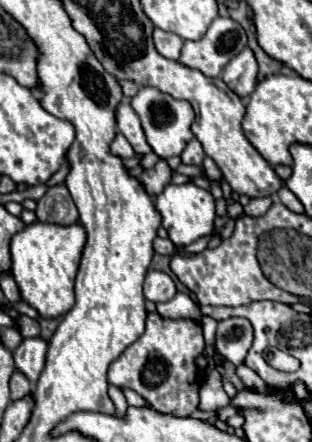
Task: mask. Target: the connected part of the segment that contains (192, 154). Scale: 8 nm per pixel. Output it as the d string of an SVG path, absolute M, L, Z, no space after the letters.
M192 138L192 140L188 142L188 146L184 148L184 152L180 154L182 164L196 164L196 166L202 164L204 156L206 156L206 154L204 154L204 148L202 148L202 144L200 144L196 138Z

